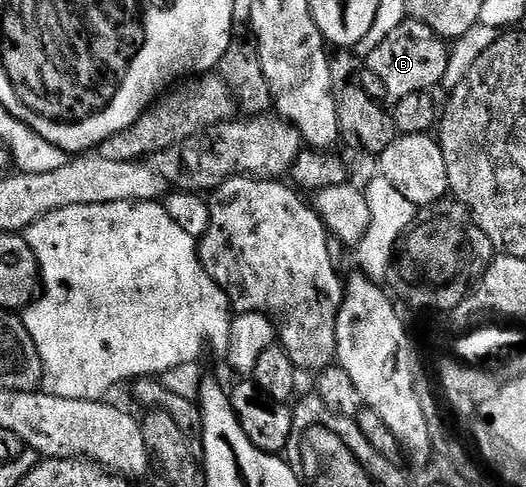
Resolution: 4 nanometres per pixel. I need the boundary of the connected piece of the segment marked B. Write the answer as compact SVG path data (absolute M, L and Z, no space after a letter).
M406 18L393 32L388 33L383 41L367 58L367 64L373 75L385 86L390 100L396 101L410 93L432 92L445 79L449 71L449 51L446 40L439 38L427 25L417 19Z

